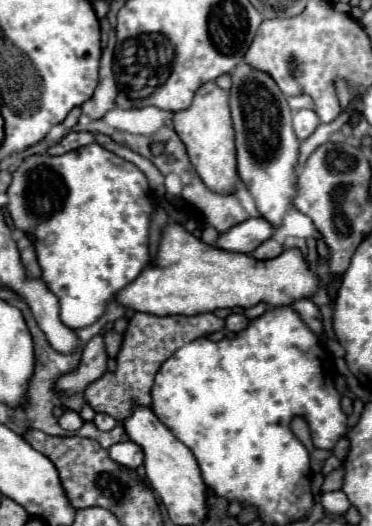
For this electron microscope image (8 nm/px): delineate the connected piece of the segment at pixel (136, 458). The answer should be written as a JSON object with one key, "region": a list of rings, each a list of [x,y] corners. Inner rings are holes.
{"region":[[[120,442],[120,444],[114,444],[108,448],[108,454],[114,462],[126,466],[126,468],[138,468],[142,462],[144,462],[144,454],[140,450],[140,446],[136,446],[134,442]]]}

